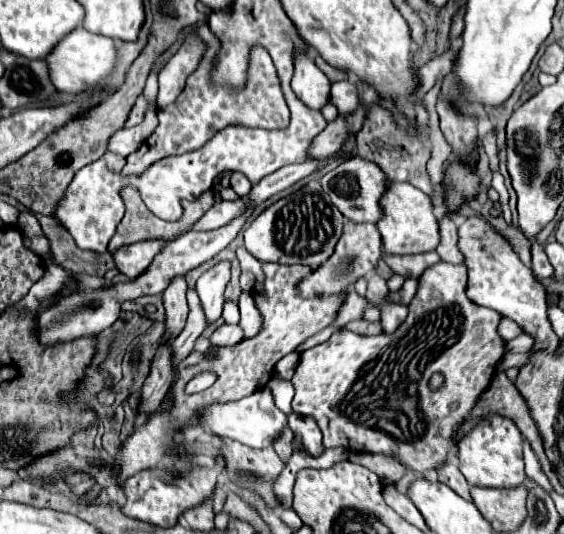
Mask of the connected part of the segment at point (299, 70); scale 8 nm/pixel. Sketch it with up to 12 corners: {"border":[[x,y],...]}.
{"border":[[304,45],[294,59],[294,93],[312,109],[330,101],[330,81]]}

